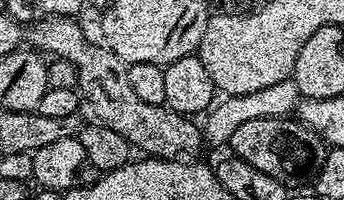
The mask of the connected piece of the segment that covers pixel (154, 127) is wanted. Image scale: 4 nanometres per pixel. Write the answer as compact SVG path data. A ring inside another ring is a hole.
M51 16L37 20L27 29L27 43L49 57L74 62L78 70L78 92L86 98L86 104L92 107L96 115L93 117L110 130L122 134L122 138L126 138L133 149L141 148L145 157L158 160L199 157L196 155L200 147L204 148L206 144L201 125L195 119L171 112L163 104L142 102L142 98L137 98L130 87L128 65L106 46L91 44L76 22L71 16Z

